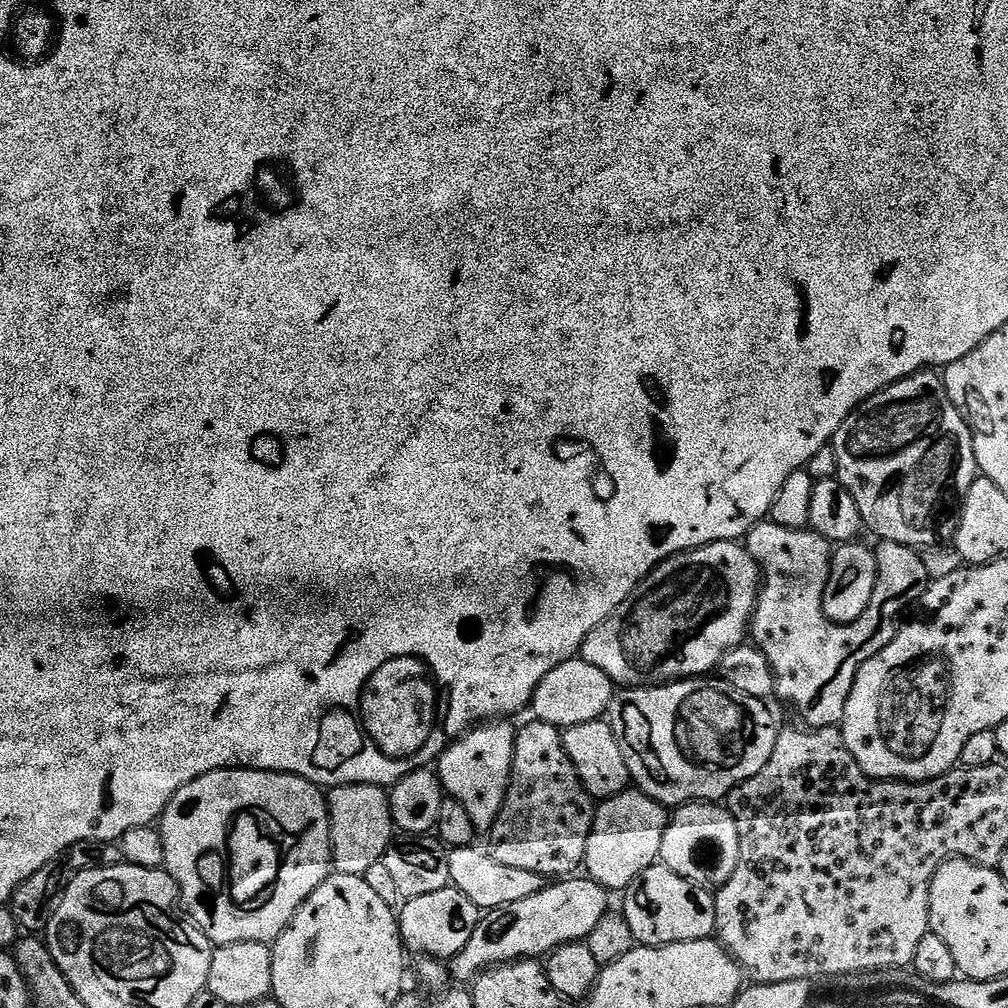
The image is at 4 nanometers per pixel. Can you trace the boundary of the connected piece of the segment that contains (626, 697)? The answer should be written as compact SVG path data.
M693 678L655 686L621 687L608 705L606 719L622 746L635 787L659 804L683 806L693 802L723 801L738 785L754 778L754 774L770 762L778 723L768 706L763 700L742 694L742 690L725 680Z

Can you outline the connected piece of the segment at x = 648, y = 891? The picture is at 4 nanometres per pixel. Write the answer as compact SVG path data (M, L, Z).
M657 862L642 870L638 878L623 893L622 911L630 930L634 930L637 945L645 948L661 948L678 942L694 942L709 939L716 930L716 897L703 884L695 884L682 874L665 868Z

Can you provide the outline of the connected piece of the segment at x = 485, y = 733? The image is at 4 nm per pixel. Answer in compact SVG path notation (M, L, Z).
M497 718L469 728L444 749L444 753L434 764L445 793L451 799L462 802L466 814L470 814L470 822L474 822L477 833L480 834L491 833L508 796L517 734L517 729L508 724L511 723Z

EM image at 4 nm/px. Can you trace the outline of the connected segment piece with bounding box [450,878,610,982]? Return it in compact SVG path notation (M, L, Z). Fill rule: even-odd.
M564 878L559 882L549 883L538 894L522 898L522 902L510 902L501 908L491 909L481 919L474 934L470 934L470 942L466 942L458 955L451 957L451 979L456 982L472 982L482 970L497 964L544 958L564 944L587 941L590 930L594 930L594 926L598 926L598 922L610 910L610 892L590 878L572 879L576 878Z

